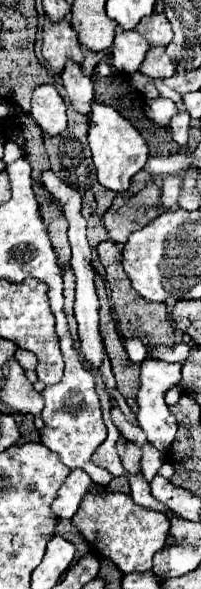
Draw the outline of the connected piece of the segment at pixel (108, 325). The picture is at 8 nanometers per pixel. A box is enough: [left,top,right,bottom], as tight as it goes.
[96,276,140,412]

